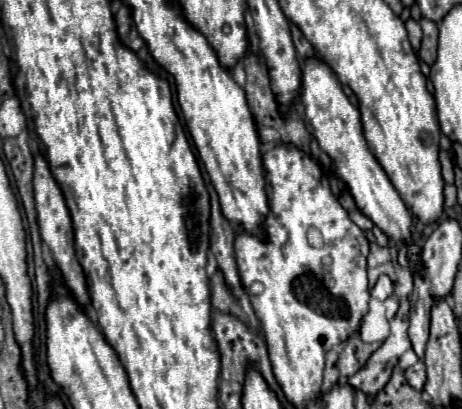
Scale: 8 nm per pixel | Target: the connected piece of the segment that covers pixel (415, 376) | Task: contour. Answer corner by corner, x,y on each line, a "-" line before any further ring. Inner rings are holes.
420,360
418,364
406,368
404,376
406,376
406,380
408,380
408,384
410,384
412,388
422,390
422,386
424,386
424,382
426,382
426,366
424,366
424,362

